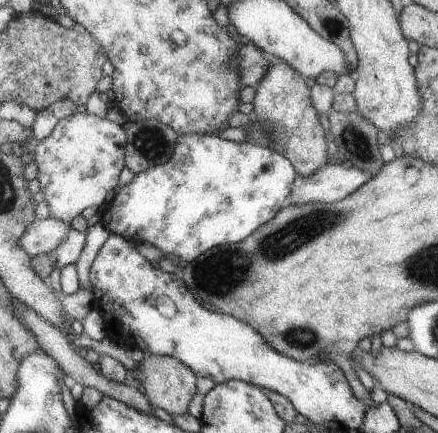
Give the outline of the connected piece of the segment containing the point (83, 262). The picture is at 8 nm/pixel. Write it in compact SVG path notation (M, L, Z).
M102 221L91 222L85 233L86 242L75 265L78 271L80 287L93 291L93 285L89 277L90 267L95 256L112 233L110 229L104 226Z

